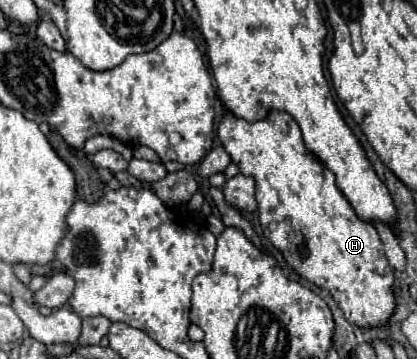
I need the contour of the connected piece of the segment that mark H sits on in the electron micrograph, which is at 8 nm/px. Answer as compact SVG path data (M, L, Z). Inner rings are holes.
M226 110L218 124L218 138L224 150L230 154L232 162L240 168L240 172L244 176L254 178L258 218L264 236L284 254L284 260L308 282L330 290L332 298L338 302L350 324L356 326L386 324L390 314L394 312L394 296L392 296L394 272L388 266L382 242L374 226L362 220L354 212L348 198L338 190L334 174L324 174L324 166L320 164L320 160L306 150L300 128L294 122L294 118L288 112L270 110L264 120L246 122Z

